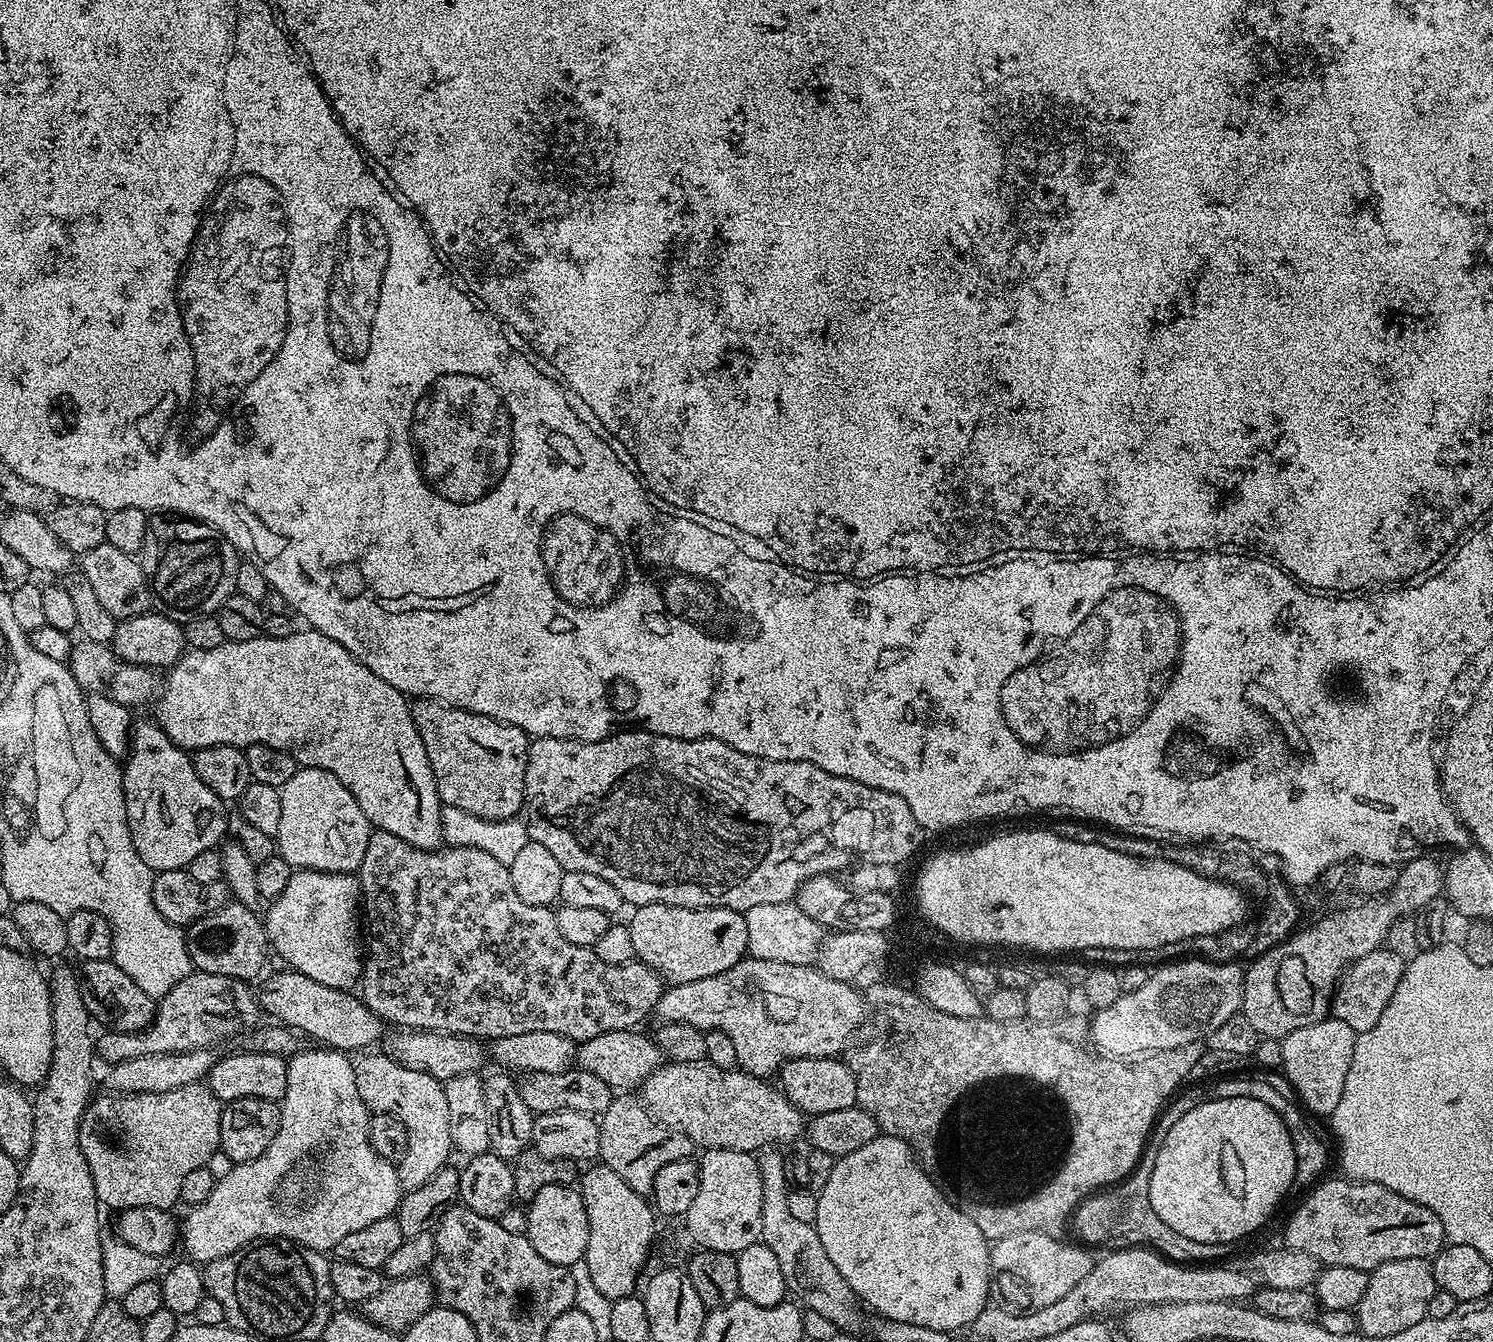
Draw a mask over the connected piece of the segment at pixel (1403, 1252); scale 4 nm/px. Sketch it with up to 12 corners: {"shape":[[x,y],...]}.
{"shape":[[1324,1180],[1287,1247],[1373,1268],[1445,1247],[1426,1206],[1381,1184]]}

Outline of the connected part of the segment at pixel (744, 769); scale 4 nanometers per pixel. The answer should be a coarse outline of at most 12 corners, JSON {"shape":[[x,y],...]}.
{"shape":[[535,737],[522,819],[625,905],[903,865],[904,799],[721,740]]}

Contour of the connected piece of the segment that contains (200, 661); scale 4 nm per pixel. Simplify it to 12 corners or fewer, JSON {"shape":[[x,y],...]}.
{"shape":[[315,630],[185,651],[180,748],[286,750],[373,829],[444,840],[403,692]]}

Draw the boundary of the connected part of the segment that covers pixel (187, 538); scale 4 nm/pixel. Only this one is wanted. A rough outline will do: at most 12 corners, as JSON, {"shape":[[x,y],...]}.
{"shape":[[191,518],[149,519],[142,563],[176,618],[215,613],[236,547]]}

